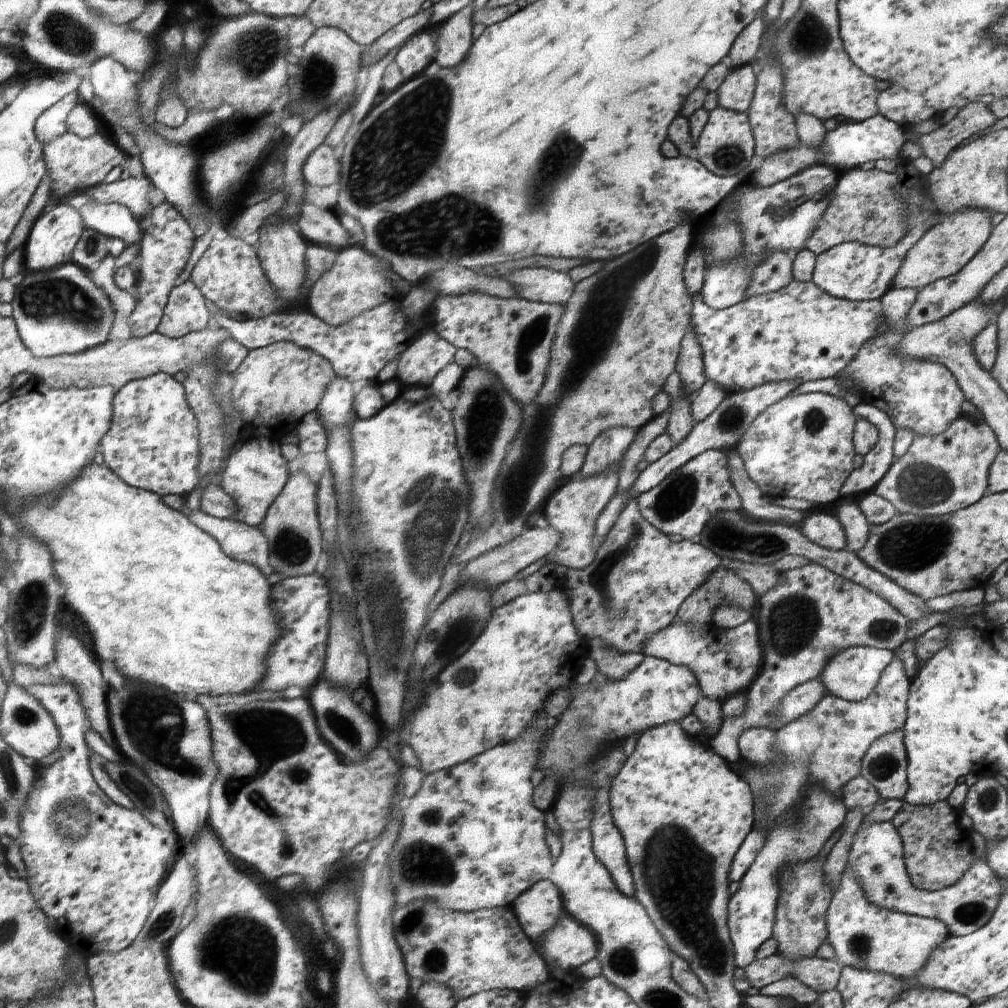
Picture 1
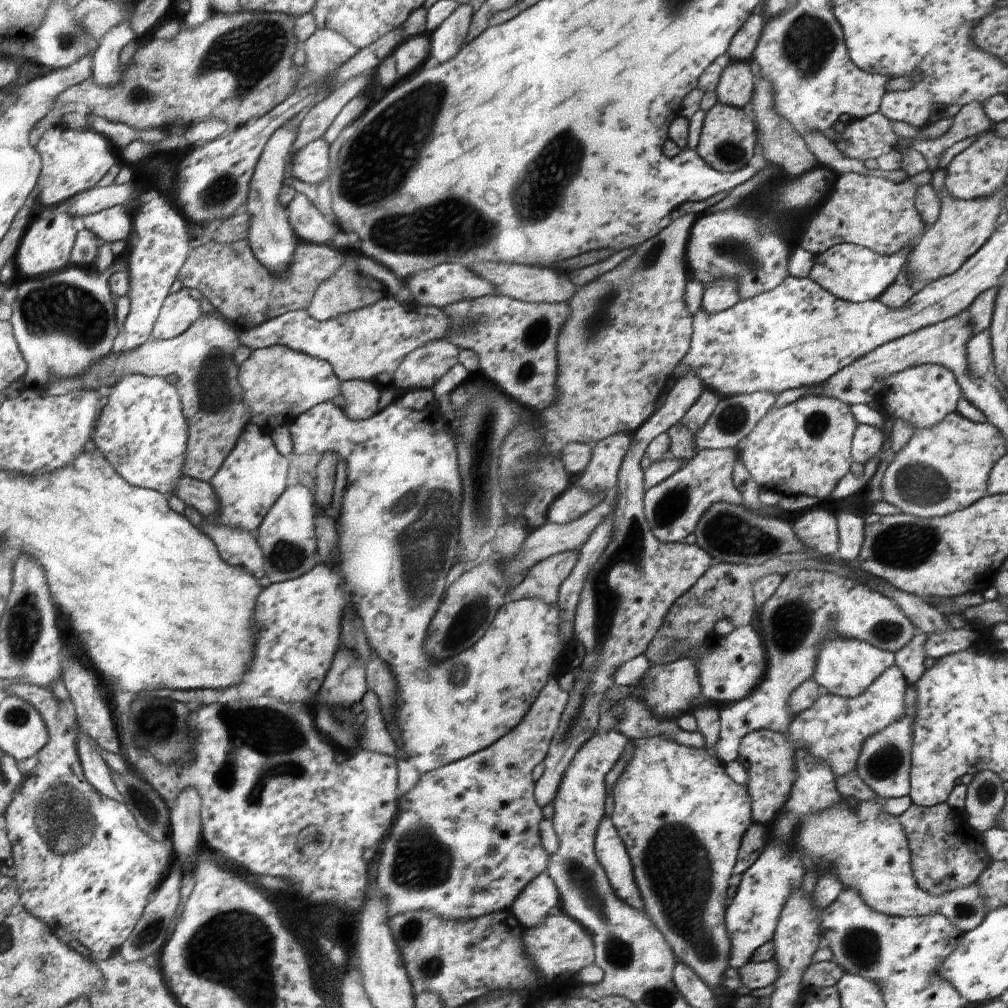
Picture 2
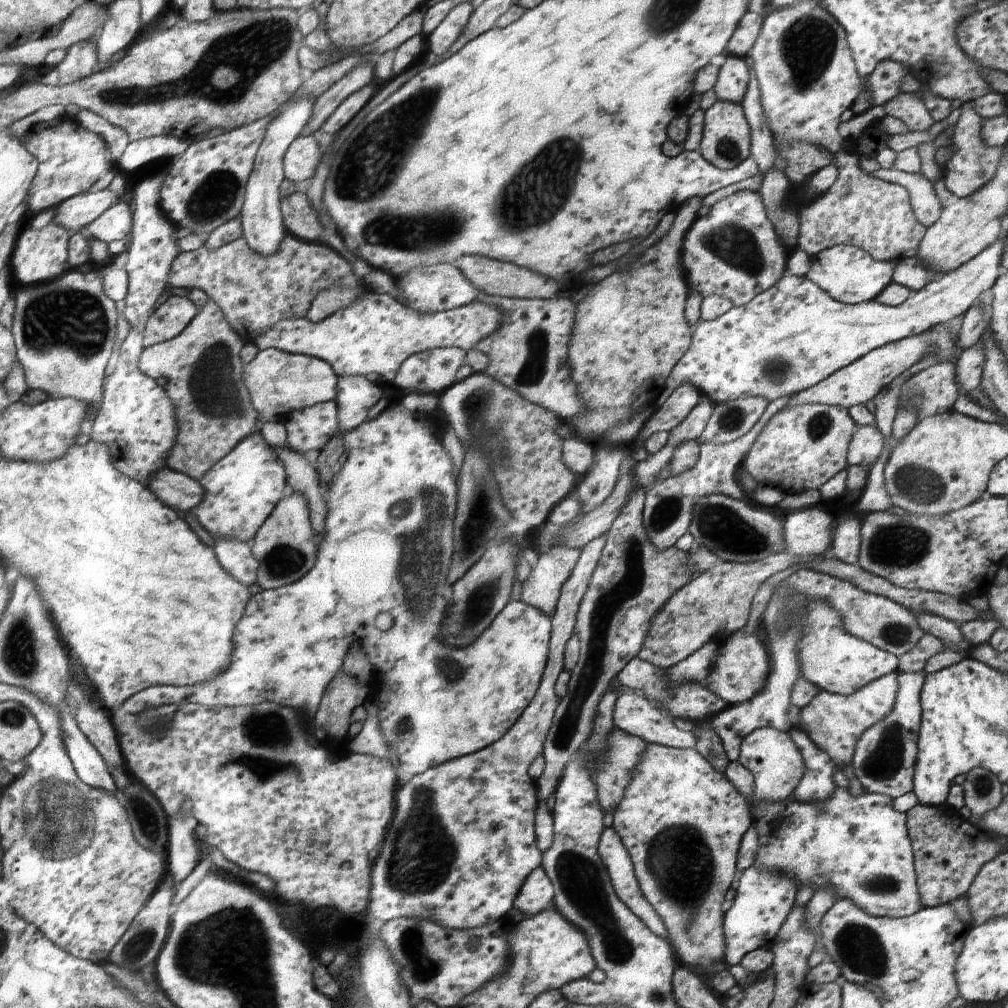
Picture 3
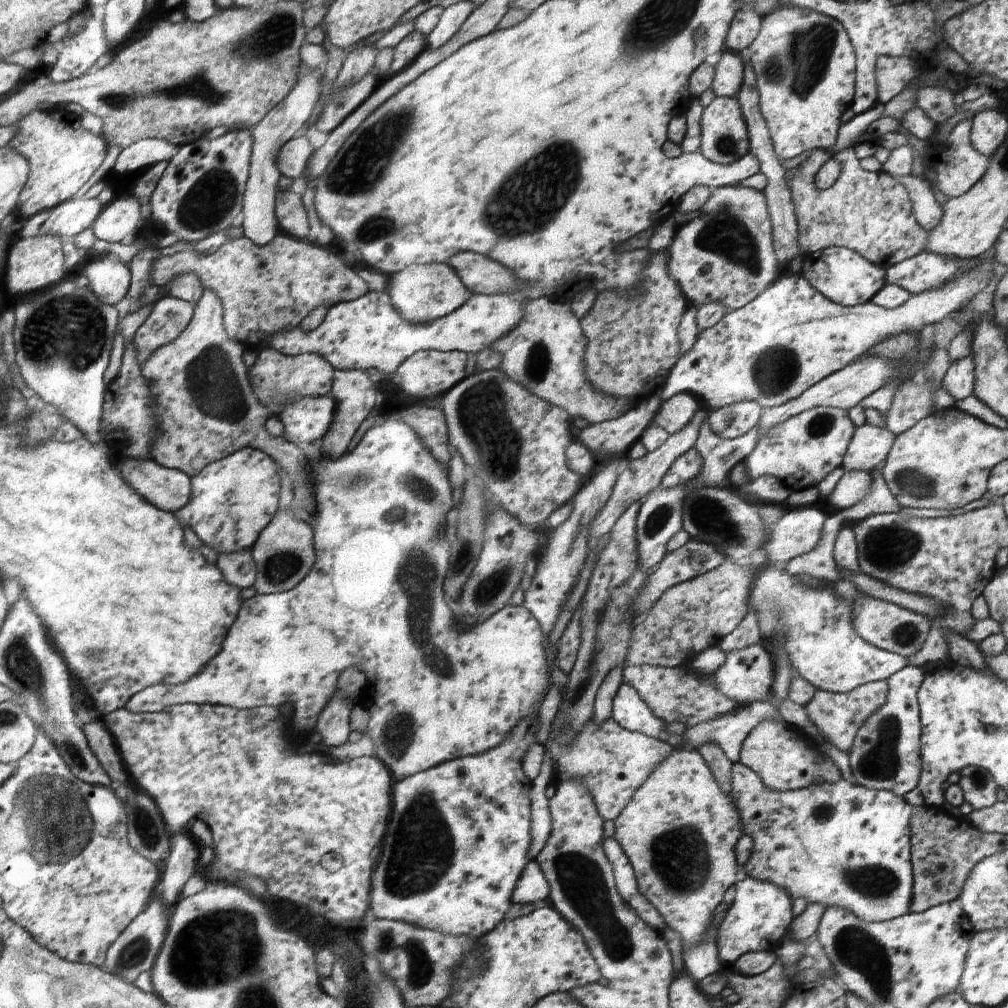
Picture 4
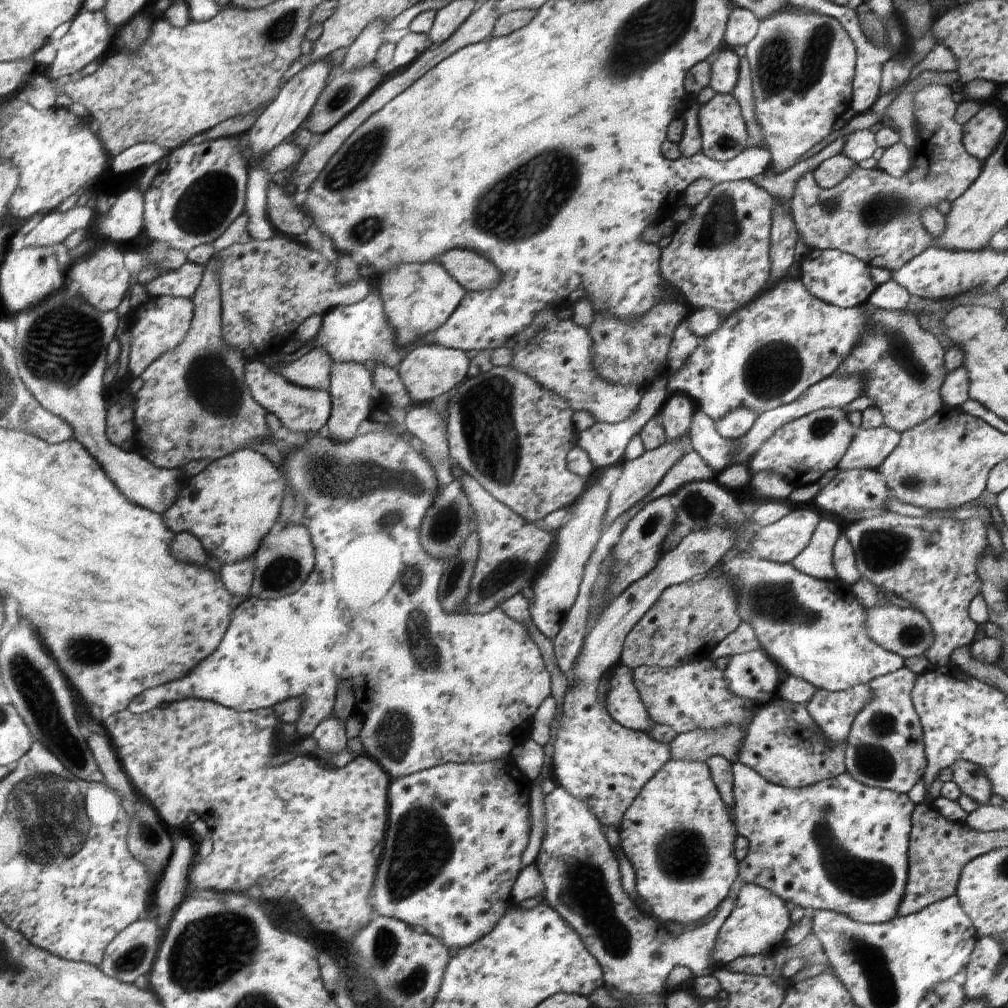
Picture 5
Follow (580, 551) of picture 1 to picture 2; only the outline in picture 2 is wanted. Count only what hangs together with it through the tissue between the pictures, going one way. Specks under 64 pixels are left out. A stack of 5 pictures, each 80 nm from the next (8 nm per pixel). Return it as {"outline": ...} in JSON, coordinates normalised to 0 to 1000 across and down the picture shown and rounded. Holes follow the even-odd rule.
{"outline":[[[564,482],[560,490],[546,502],[544,518],[552,518],[554,521],[561,521],[565,517],[575,514],[580,508],[589,504],[602,490],[583,490],[582,487],[571,482]]]}

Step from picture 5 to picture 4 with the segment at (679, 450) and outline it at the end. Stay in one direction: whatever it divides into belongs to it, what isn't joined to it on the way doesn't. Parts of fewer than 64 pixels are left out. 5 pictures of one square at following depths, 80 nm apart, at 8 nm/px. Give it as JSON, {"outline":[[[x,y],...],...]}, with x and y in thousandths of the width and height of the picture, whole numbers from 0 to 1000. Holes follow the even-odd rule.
{"outline":[[[691,407],[685,419],[673,429],[664,432],[659,440],[656,440],[651,447],[642,448],[635,454],[625,456],[621,461],[621,465],[615,470],[608,484],[607,494],[603,496],[600,503],[596,506],[596,510],[588,516],[586,529],[594,534],[608,526],[613,515],[616,514],[619,508],[623,507],[629,499],[637,502],[638,498],[644,494],[645,488],[652,485],[660,472],[663,470],[665,463],[675,454],[680,448],[683,448],[691,438],[694,425],[698,423],[698,419],[702,417],[703,410],[698,407]]]}

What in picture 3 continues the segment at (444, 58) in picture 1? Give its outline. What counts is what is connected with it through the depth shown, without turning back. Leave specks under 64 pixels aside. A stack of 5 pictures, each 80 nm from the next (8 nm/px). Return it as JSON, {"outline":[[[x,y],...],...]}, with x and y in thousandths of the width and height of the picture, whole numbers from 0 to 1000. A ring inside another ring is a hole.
{"outline":[[[468,2],[452,3],[447,11],[442,14],[440,20],[433,25],[433,28],[424,38],[424,50],[431,52],[433,56],[443,53],[450,42],[460,34],[462,23],[468,18]]]}

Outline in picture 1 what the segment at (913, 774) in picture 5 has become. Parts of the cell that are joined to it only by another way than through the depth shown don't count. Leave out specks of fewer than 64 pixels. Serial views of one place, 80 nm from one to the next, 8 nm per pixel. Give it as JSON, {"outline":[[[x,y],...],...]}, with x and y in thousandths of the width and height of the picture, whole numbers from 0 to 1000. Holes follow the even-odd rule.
{"outline":[[[896,724],[870,732],[854,754],[852,769],[867,780],[875,794],[896,794],[901,784],[900,746]]]}

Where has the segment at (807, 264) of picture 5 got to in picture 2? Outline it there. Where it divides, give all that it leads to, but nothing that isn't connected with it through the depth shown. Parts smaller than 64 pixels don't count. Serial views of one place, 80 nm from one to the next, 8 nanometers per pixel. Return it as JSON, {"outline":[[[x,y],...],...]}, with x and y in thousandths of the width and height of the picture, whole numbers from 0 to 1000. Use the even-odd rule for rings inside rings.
{"outline":[[[833,241],[813,253],[809,253],[808,264],[803,275],[829,296],[844,301],[869,298],[881,285],[894,276],[903,248],[905,246],[895,245],[886,253],[872,253],[862,246],[845,241]]]}

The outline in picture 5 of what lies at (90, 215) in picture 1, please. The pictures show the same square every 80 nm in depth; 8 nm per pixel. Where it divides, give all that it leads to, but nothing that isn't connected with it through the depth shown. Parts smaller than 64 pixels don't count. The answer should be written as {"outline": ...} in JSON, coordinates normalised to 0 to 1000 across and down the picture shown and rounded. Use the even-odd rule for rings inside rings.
{"outline":[[[137,186],[130,187],[129,188],[121,187],[121,191],[113,199],[113,202],[110,203],[106,214],[99,218],[97,223],[99,234],[103,234],[104,238],[109,238],[108,240],[112,238],[114,241],[127,243],[143,226],[143,208],[142,190]]]}

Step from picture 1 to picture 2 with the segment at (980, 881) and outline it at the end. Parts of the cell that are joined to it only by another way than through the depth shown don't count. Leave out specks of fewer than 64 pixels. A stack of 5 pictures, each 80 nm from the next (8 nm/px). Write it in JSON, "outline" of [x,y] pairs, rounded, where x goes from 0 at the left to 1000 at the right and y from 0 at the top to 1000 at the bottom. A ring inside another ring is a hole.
{"outline":[[[864,792],[850,796],[850,801],[842,801],[836,793],[824,800],[824,803],[813,805],[811,809],[804,809],[803,813],[795,815],[791,821],[791,828],[787,829],[787,837],[791,838],[789,845],[795,848],[800,863],[810,861],[812,867],[821,864],[827,866],[834,873],[839,882],[848,883],[853,891],[869,905],[890,910],[910,910],[933,904],[946,916],[954,928],[966,923],[980,907],[977,900],[977,890],[973,888],[973,880],[968,876],[959,880],[946,882],[935,889],[927,889],[917,885],[908,874],[904,860],[904,845],[899,826],[896,824],[891,811],[879,807],[878,796]]]}

